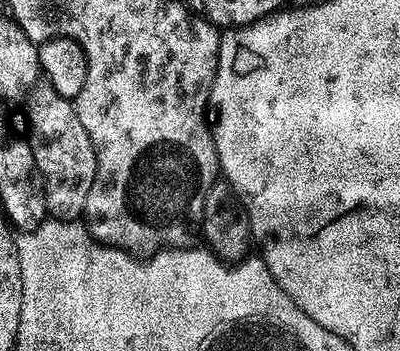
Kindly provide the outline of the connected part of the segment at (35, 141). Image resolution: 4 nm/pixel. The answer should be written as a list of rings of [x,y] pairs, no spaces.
[[[41,79],[29,90],[26,98],[28,105],[28,133],[26,140],[34,151],[36,170],[43,178],[44,201],[48,204],[49,214],[57,221],[80,221],[84,216],[86,195],[94,187],[96,174],[96,152],[89,126],[76,114],[71,100],[58,91],[47,79]]]

